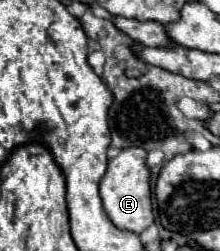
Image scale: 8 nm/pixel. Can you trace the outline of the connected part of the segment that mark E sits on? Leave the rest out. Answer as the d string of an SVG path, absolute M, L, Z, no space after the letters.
M126 147L114 159L108 161L108 171L100 181L100 197L104 201L104 209L112 223L120 229L128 229L132 233L142 233L146 227L154 223L152 209L152 187L150 187L150 169L146 165L148 151L142 147Z

